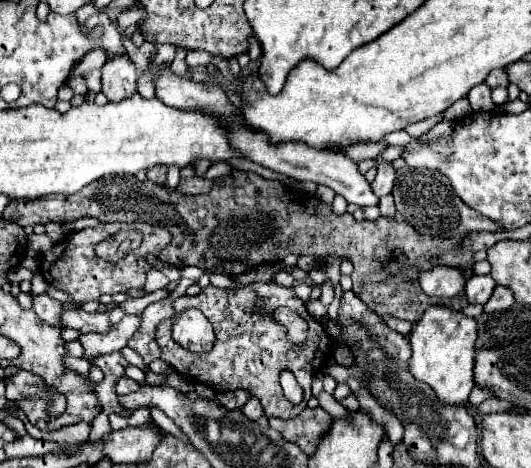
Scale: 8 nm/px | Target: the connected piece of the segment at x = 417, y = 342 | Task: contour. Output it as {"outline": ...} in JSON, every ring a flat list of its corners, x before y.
{"outline":[[432,305,424,311,420,321,410,333,412,357,410,371,416,379,428,383,440,401,448,405,466,403,474,385,474,345,476,345,476,321,462,311,454,311,444,305]]}

